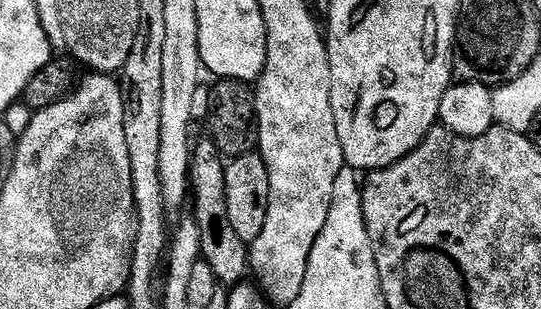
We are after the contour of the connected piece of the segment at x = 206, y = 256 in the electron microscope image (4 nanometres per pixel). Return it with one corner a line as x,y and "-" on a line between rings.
211,138
197,142
192,149
192,170
190,172
190,191
193,198
196,197
196,212
194,218
200,229
202,245
200,254
203,262
214,269
214,277
225,288
231,289
237,283
245,282
250,271
250,247
249,244
234,233
230,225
230,213
226,213
226,181
224,169
226,166
225,156
220,154
216,144

